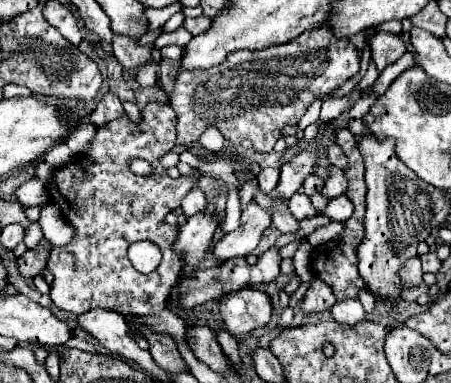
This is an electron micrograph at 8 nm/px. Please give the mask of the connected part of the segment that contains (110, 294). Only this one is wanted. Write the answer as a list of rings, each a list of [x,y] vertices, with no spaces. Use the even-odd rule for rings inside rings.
[[[149,103],[141,115],[143,121],[139,125],[131,123],[125,115],[99,127],[89,153],[81,161],[55,171],[47,185],[63,219],[75,227],[73,241],[63,249],[53,247],[47,259],[47,269],[55,275],[49,295],[67,313],[81,315],[95,307],[123,315],[159,313],[165,309],[165,301],[181,271],[181,259],[171,251],[177,227],[165,225],[163,219],[181,207],[181,199],[191,191],[191,183],[199,181],[201,171],[195,169],[195,175],[179,179],[167,177],[165,169],[159,169],[159,157],[175,145],[175,111],[167,105]],[[131,157],[147,159],[155,167],[153,175],[143,177],[132,173],[127,165]],[[135,241],[153,241],[163,253],[161,265],[149,275],[139,275],[127,259],[127,247]]]

